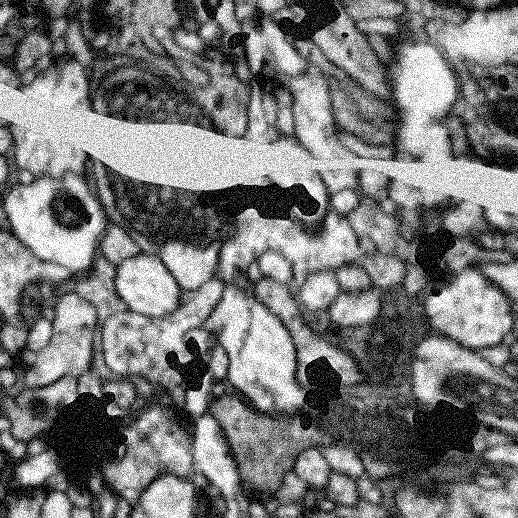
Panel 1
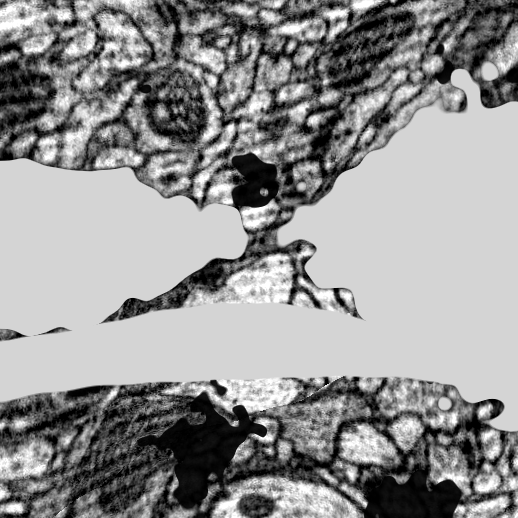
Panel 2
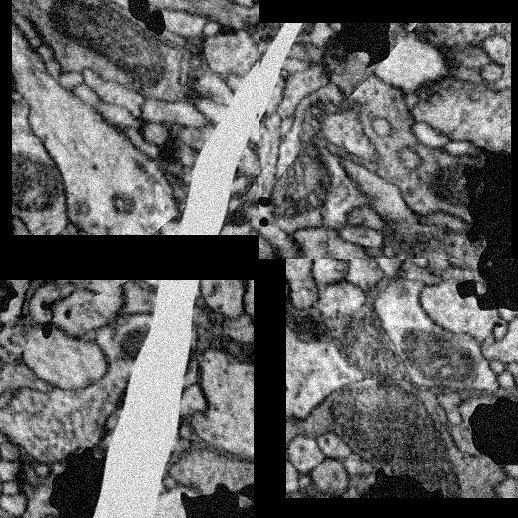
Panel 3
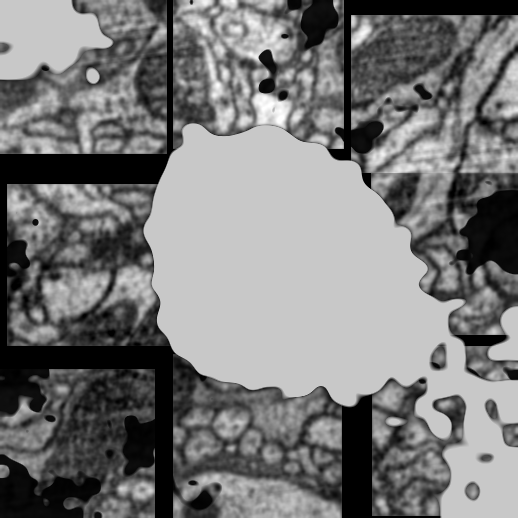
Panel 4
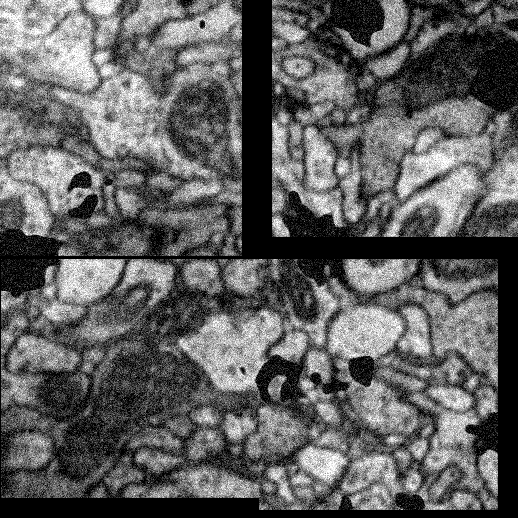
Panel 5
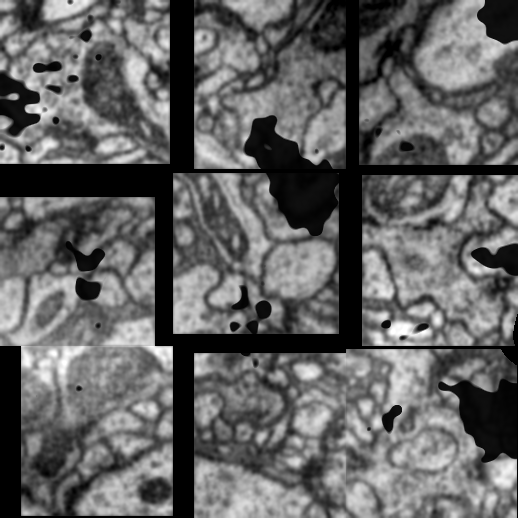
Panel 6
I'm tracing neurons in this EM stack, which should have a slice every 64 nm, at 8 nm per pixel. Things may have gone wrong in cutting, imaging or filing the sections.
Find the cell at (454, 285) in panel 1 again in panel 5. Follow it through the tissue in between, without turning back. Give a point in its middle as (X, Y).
(85, 275)

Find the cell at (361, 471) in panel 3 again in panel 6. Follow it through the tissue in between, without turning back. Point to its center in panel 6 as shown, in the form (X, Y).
(149, 410)

